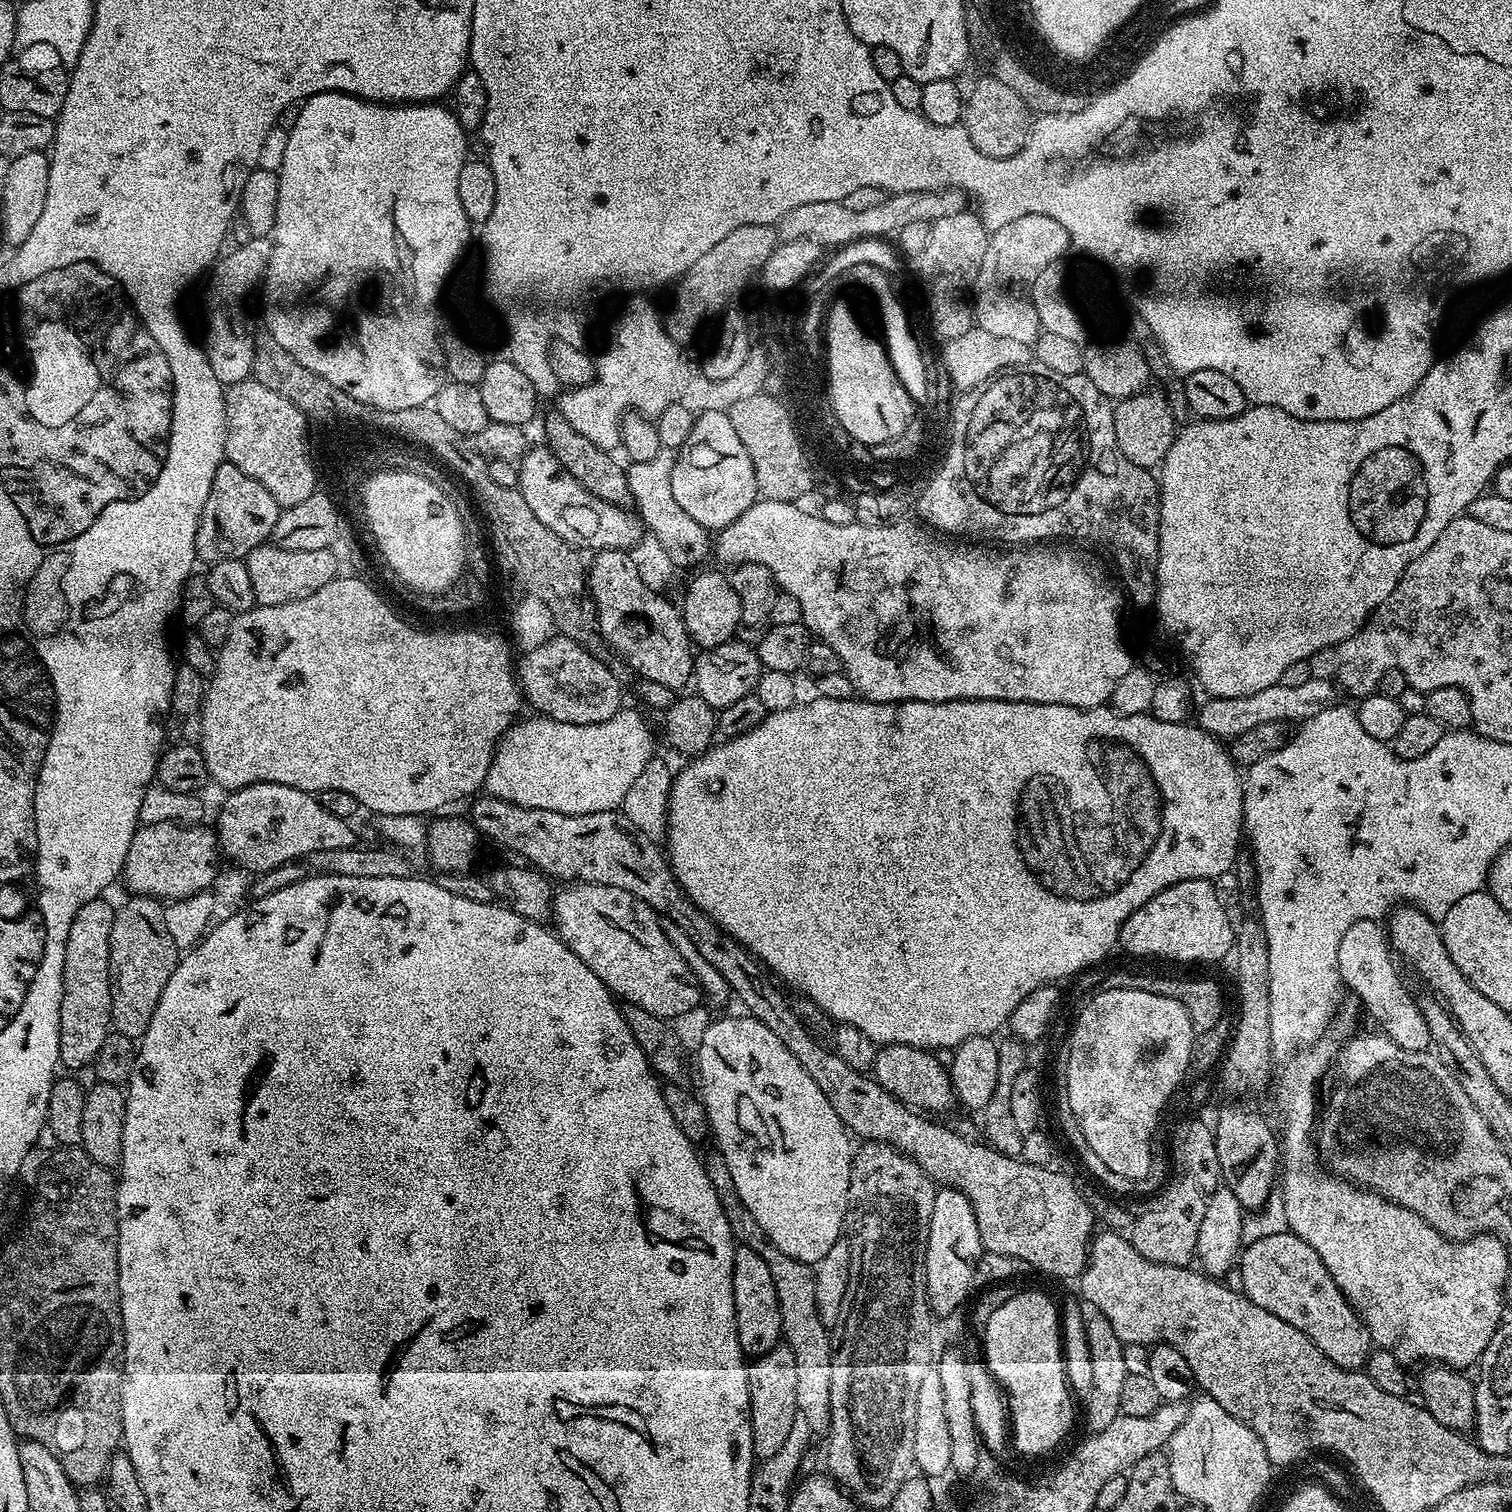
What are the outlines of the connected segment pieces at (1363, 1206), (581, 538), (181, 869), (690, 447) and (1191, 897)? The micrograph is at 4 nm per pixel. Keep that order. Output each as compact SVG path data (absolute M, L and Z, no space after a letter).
M1317 1042L1287 1061L1285 1068L1288 1069L1280 1080L1280 1096L1284 1099L1282 1195L1288 1227L1314 1250L1314 1254L1318 1254L1318 1258L1322 1258L1322 1266L1330 1270L1330 1278L1334 1278L1338 1290L1342 1290L1370 1330L1377 1349L1394 1354L1396 1361L1405 1366L1427 1362L1429 1365L1468 1370L1484 1355L1486 1346L1490 1346L1490 1338L1494 1338L1505 1319L1504 1287L1510 1275L1510 1249L1497 1236L1487 1234L1473 1236L1470 1240L1448 1240L1434 1230L1434 1226L1401 1204L1342 1180L1322 1167L1314 1143L1314 1133L1318 1128L1316 1083L1327 1072L1329 1075L1333 1060L1334 1052L1324 1042Z
M547 446L529 447L518 462L518 471L518 489L530 506L531 513L547 529L552 530L562 540L571 542L577 549L632 550L646 536L645 526L635 511L595 497L563 468Z
M176 822L137 827L122 873L129 893L171 902L198 895L211 887L221 867L222 853L215 831L211 827L200 827L181 826Z
M718 410L699 413L693 419L689 436L676 452L673 478L671 479L671 489L674 492L675 501L702 527L719 530L728 524L733 524L751 504L756 503L756 499L752 497L752 488L755 484L754 464L741 439L738 438L737 431L731 425L728 413Z
M1187 880L1178 882L1150 898L1146 906L1134 910L1120 931L1119 947L1125 948L1132 956L1161 956L1164 960L1181 960L1192 964L1201 960L1208 964L1211 960L1220 960L1233 951L1234 920L1230 918L1229 909L1218 902L1212 880Z

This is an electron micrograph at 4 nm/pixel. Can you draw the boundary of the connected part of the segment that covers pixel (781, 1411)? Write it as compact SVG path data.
M783 1342L775 1344L766 1354L755 1357L748 1364L748 1389L750 1390L750 1430L752 1454L757 1461L771 1458L782 1449L786 1436L798 1415L797 1371L794 1350Z

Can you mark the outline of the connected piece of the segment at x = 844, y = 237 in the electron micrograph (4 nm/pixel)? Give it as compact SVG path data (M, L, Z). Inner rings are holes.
M959 190L942 192L898 192L873 205L870 210L851 211L839 200L830 202L806 202L802 206L794 206L778 221L778 236L786 240L815 240L821 246L836 244L843 246L858 240L871 241L872 236L888 236L898 234L902 226L910 222L931 222L938 218L946 218L946 214L958 214L965 211L966 197Z

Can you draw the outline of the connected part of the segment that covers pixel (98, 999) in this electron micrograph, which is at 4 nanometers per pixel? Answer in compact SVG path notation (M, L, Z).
M101 898L86 902L74 922L70 922L70 934L64 943L64 973L62 974L62 1002L60 1003L60 1064L65 1069L87 1069L98 1054L98 1046L107 1038L112 1028L112 983L110 982L110 926L114 926L116 908Z

